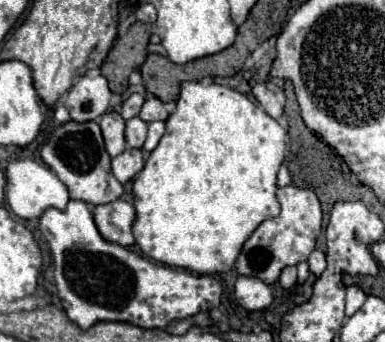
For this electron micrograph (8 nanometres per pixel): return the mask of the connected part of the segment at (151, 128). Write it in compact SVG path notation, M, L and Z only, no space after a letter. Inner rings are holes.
M156 120L156 122L148 124L148 138L144 142L146 152L152 152L156 148L156 144L160 142L160 138L164 134L164 126L166 126L166 122L162 122L162 120Z

